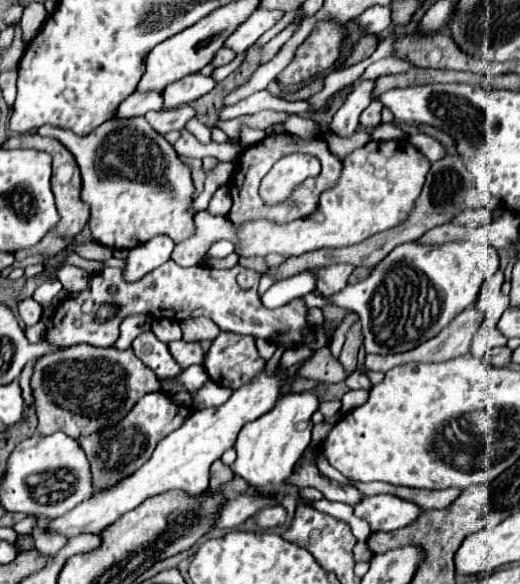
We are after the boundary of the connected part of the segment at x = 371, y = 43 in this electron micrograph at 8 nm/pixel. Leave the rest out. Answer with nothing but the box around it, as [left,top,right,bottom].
[345,35,377,67]

